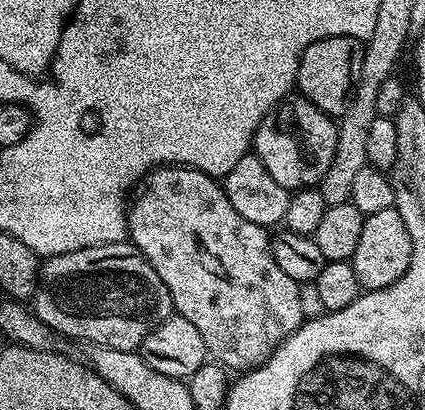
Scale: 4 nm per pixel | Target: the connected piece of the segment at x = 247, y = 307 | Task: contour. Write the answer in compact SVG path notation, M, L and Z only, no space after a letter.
M157 167L146 175L141 187L144 191L134 196L127 212L129 242L147 258L153 269L157 269L157 277L165 281L172 308L201 333L208 356L216 364L233 369L235 373L260 367L276 347L305 322L299 284L273 261L268 232L253 225L253 221L245 221L245 217L229 205L229 197L222 186L195 167Z

